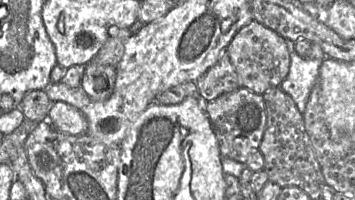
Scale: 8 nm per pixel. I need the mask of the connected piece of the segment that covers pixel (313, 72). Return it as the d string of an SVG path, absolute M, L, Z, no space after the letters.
M285 39L290 55L290 68L279 87L292 97L301 113L305 111L311 90L319 82L324 59L303 58L293 53L293 43Z

